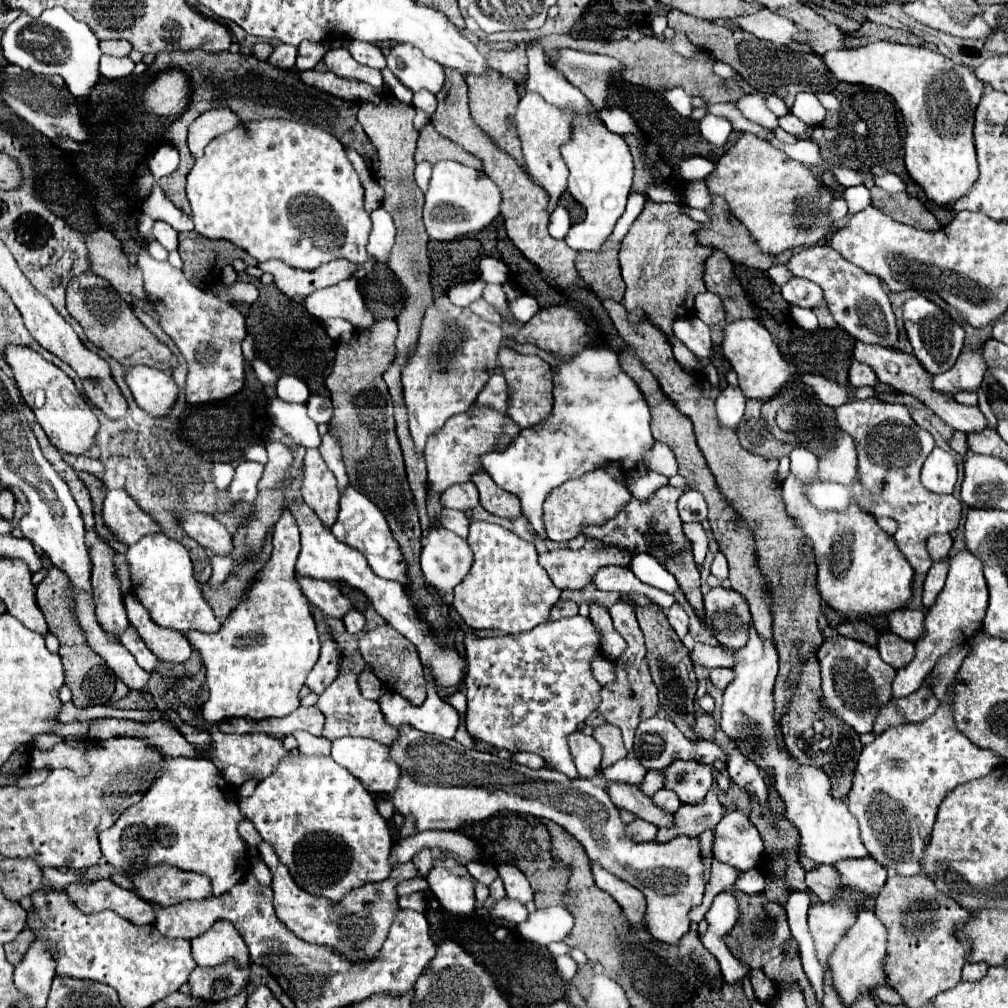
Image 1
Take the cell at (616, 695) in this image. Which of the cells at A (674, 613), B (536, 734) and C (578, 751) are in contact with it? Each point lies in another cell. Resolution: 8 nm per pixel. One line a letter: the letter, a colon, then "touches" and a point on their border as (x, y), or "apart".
A: apart
B: touches (598, 697)
C: apart

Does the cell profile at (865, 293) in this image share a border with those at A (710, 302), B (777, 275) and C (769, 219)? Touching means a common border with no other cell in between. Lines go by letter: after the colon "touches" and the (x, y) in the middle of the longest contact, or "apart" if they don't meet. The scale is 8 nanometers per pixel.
A: apart
B: touches (788, 269)
C: touches (806, 247)

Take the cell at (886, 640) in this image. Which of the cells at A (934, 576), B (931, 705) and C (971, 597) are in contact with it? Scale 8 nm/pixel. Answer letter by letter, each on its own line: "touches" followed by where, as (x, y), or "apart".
A: apart
B: apart
C: touches (911, 661)

